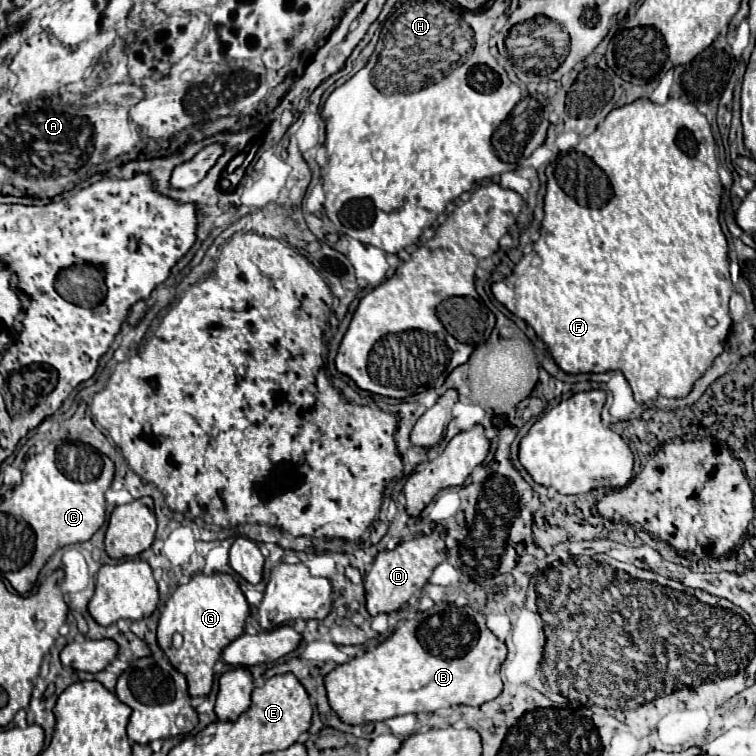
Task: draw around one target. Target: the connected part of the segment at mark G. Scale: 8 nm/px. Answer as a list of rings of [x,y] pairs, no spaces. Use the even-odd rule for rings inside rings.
[[[203,572],[195,574],[187,584],[179,586],[167,600],[157,628],[157,640],[171,664],[185,674],[189,682],[191,696],[207,696],[213,686],[213,666],[219,660],[223,648],[243,634],[245,620],[249,616],[249,604],[239,588],[239,584],[227,574],[207,576]],[[179,632],[185,642],[181,648],[173,648],[171,636]]]

